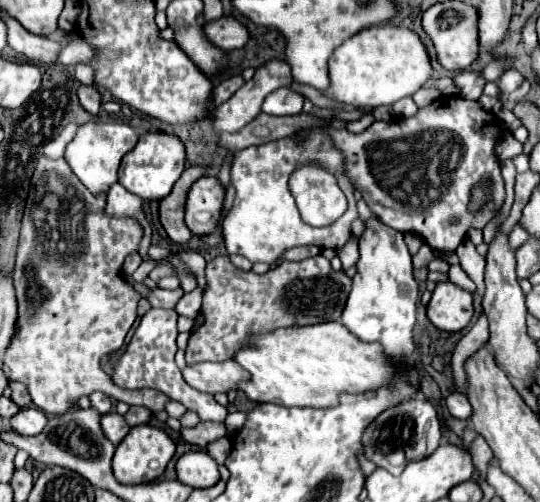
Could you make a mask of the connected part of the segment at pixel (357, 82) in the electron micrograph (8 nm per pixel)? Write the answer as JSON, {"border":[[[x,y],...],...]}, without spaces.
{"border":[[[373,26],[357,32],[335,48],[329,58],[331,86],[323,94],[343,106],[375,108],[413,96],[429,78],[431,62],[415,32],[399,26]]]}

